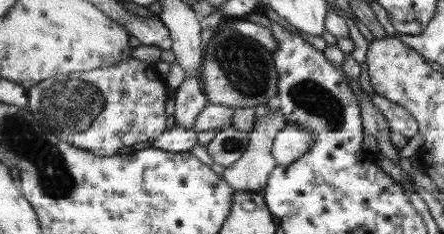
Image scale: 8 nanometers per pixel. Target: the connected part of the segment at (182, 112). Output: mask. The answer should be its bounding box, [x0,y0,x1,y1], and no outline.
[174,76,208,129]

